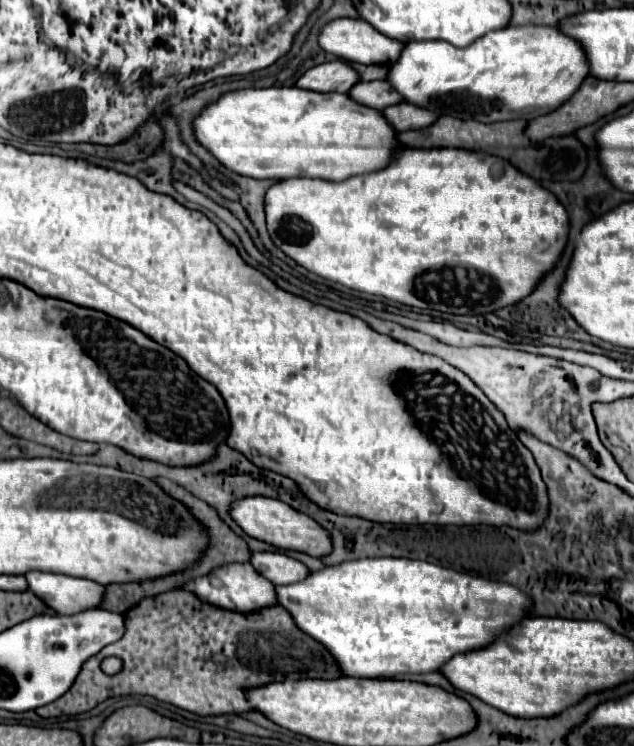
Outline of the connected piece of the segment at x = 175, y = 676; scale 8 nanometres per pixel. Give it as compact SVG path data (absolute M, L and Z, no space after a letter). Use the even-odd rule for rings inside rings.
M173 590L165 592L153 598L145 598L139 606L129 610L125 614L125 626L127 632L119 642L113 642L105 646L101 652L91 656L79 670L77 680L73 686L55 702L45 704L43 708L37 708L37 714L43 718L51 716L63 716L63 714L81 714L97 704L105 702L113 696L127 696L127 694L149 694L155 696L161 702L175 704L179 708L185 708L189 712L195 712L199 716L219 716L219 714L243 714L253 710L253 706L237 694L239 690L247 688L259 688L269 682L281 682L281 680L303 680L303 678L323 678L333 680L341 678L343 672L337 666L337 660L321 646L321 642L309 638L309 634L297 630L293 618L289 618L289 612L283 606L263 608L251 614L241 614L233 610L221 608L201 602L201 598L195 598L195 594L189 594L187 590ZM117 656L123 662L121 672L109 676L101 670L103 658Z

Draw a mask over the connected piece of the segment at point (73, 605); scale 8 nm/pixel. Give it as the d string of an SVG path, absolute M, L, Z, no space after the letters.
M29 572L29 590L37 594L57 614L77 614L103 604L105 586L85 580L71 578L51 572Z

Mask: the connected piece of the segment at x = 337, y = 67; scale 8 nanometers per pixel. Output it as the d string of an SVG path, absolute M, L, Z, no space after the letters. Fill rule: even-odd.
M333 60L307 70L297 86L315 92L349 92L361 80L359 72L343 60Z

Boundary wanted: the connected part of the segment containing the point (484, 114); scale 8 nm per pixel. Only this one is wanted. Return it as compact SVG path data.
M507 26L501 30L493 30L473 42L467 48L457 48L449 42L409 42L401 52L399 60L391 64L389 82L391 86L411 104L401 102L383 110L385 118L395 126L397 132L427 128L431 122L439 118L439 114L447 114L453 118L471 118L477 122L503 122L503 120L533 120L541 114L549 114L549 110L557 110L573 90L589 76L589 68L585 66L585 50L573 42L573 38L565 38L561 30L555 26Z

